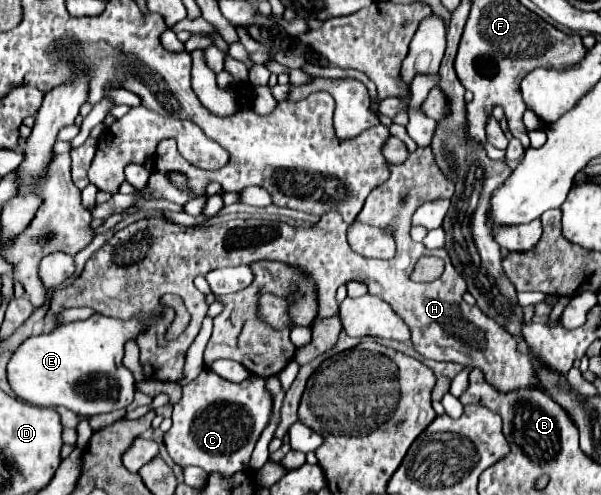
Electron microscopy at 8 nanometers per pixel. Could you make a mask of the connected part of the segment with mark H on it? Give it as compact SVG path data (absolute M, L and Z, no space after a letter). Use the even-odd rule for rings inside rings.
M431 146L427 148L417 148L415 152L411 152L407 156L407 160L403 164L393 164L387 160L387 166L391 166L391 176L389 182L383 184L383 188L389 188L389 216L391 224L395 224L395 242L397 242L397 254L393 260L375 260L375 258L365 258L355 254L349 244L347 244L347 224L341 220L341 214L331 210L327 214L323 214L323 222L315 224L313 228L295 228L289 226L285 222L279 220L255 220L255 218L235 218L235 220L227 220L221 224L213 224L213 226L201 226L201 228L185 228L179 224L173 224L165 218L143 218L135 224L129 224L127 228L119 230L107 244L103 244L85 264L83 272L73 280L73 284L59 288L53 292L51 296L51 310L57 314L61 308L73 308L73 306L89 306L99 314L105 316L115 316L115 318L133 318L139 314L147 314L149 310L153 312L155 306L159 304L163 294L177 294L181 296L187 312L191 314L191 322L189 326L183 330L181 336L177 336L175 340L167 340L165 332L169 326L159 326L159 342L151 342L151 334L147 332L145 336L139 338L139 350L141 350L141 364L143 370L155 366L155 380L169 380L175 382L181 378L183 374L183 364L185 364L185 354L187 348L191 346L191 342L195 340L197 332L201 330L201 320L207 314L207 302L205 296L193 286L195 276L199 274L207 274L215 268L225 268L225 266L239 266L239 264L251 264L253 260L279 260L279 262L287 262L291 266L301 268L307 276L317 280L317 292L319 292L319 316L317 318L327 318L335 314L337 308L337 300L335 300L335 292L341 284L347 284L349 280L361 280L369 286L369 294L377 294L381 296L385 302L389 302L395 312L405 320L405 324L411 330L411 338L413 338L413 346L415 350L419 350L421 356L429 358L429 360L437 360L437 362L457 362L469 368L481 368L487 382L493 384L497 390L509 392L515 390L519 386L537 386L535 380L535 370L533 370L533 362L529 356L521 356L517 352L517 342L511 338L511 334L507 330L503 330L503 326L499 326L493 318L485 316L477 306L471 306L463 300L463 292L465 292L465 282L461 278L459 272L453 272L453 264L449 260L449 254L445 248L439 250L429 250L425 248L421 242L413 242L409 236L411 230L411 214L415 214L415 210L429 200L437 200L437 198L451 198L455 192L455 186L451 186L451 182L447 182L447 178L443 178L443 172L439 170L439 166L435 166L435 156L431 152ZM401 198L405 198L407 202L399 202ZM421 256L437 256L445 262L445 272L433 280L433 282L411 282L409 274L413 272L415 262ZM91 272L99 272L95 276L95 280L99 280L99 286L95 284L95 288L99 290L91 290Z

